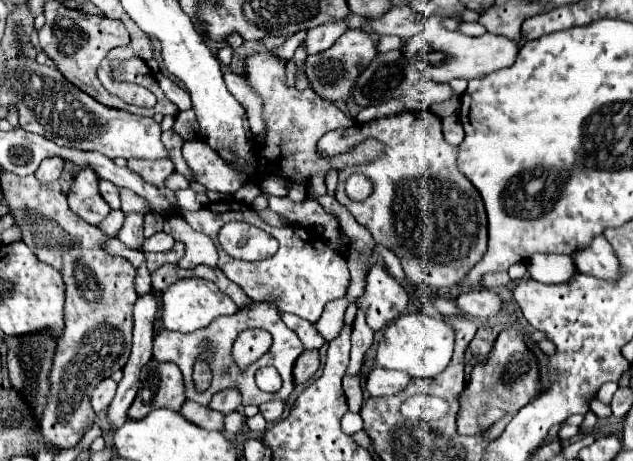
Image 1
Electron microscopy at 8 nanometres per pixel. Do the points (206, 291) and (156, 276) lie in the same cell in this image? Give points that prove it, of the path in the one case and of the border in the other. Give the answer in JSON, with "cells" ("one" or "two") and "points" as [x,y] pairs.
{"cells":"two","points":[[158,296],[160,294],[163,294],[163,291],[165,291],[165,289],[169,285],[172,285],[179,279],[193,277]]}

